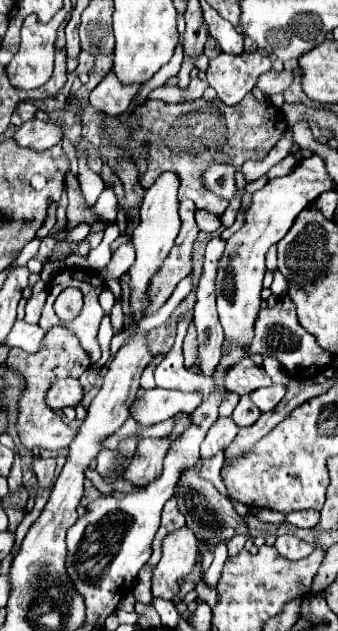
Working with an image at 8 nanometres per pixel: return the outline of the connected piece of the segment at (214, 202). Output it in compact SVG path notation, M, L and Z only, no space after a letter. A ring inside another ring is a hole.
M249 92L239 104L227 106L219 98L207 102L205 98L197 98L193 102L181 102L181 104L165 104L161 100L147 100L143 108L135 110L135 116L139 120L139 128L131 134L129 126L121 128L115 124L113 118L107 120L107 132L113 134L113 142L119 144L121 140L127 140L127 150L133 154L133 148L141 142L149 142L149 160L147 160L147 172L141 178L141 186L149 188L151 182L161 172L175 172L179 178L179 200L193 200L199 210L209 210L215 216L221 216L225 208L229 206L227 200L221 196L215 196L211 190L203 186L203 172L207 170L207 164L211 160L219 162L231 162L233 166L239 166L245 160L261 160L269 154L269 150L279 142L279 138L287 132L289 124L283 116L283 112L273 106L265 106L257 102L257 98Z

